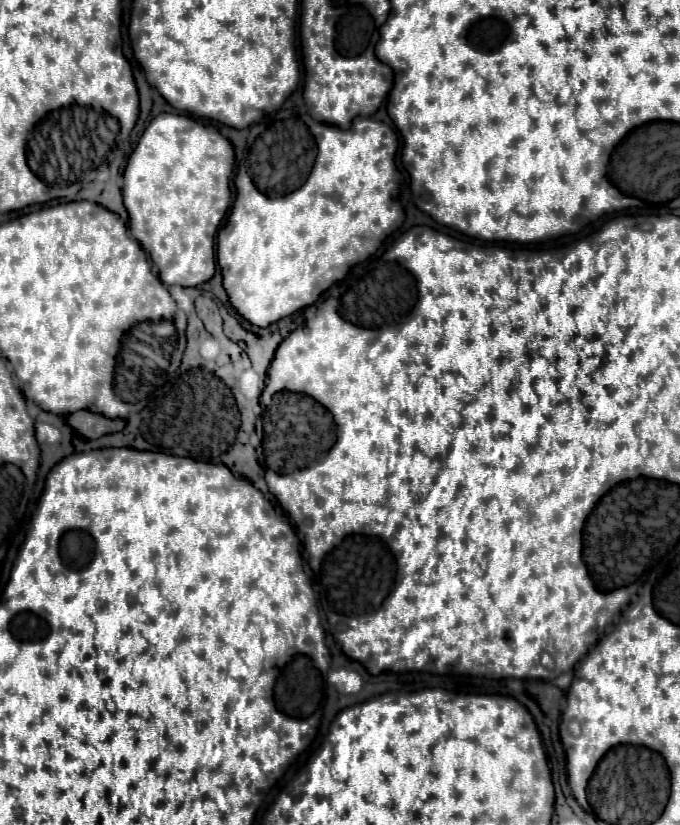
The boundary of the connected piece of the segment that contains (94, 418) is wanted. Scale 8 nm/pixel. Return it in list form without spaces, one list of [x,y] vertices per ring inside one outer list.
[[[77,410],[77,412],[69,414],[67,422],[71,428],[75,428],[81,436],[85,436],[89,440],[101,438],[105,434],[121,432],[125,426],[123,418],[107,418],[103,414],[95,414],[89,410]]]

